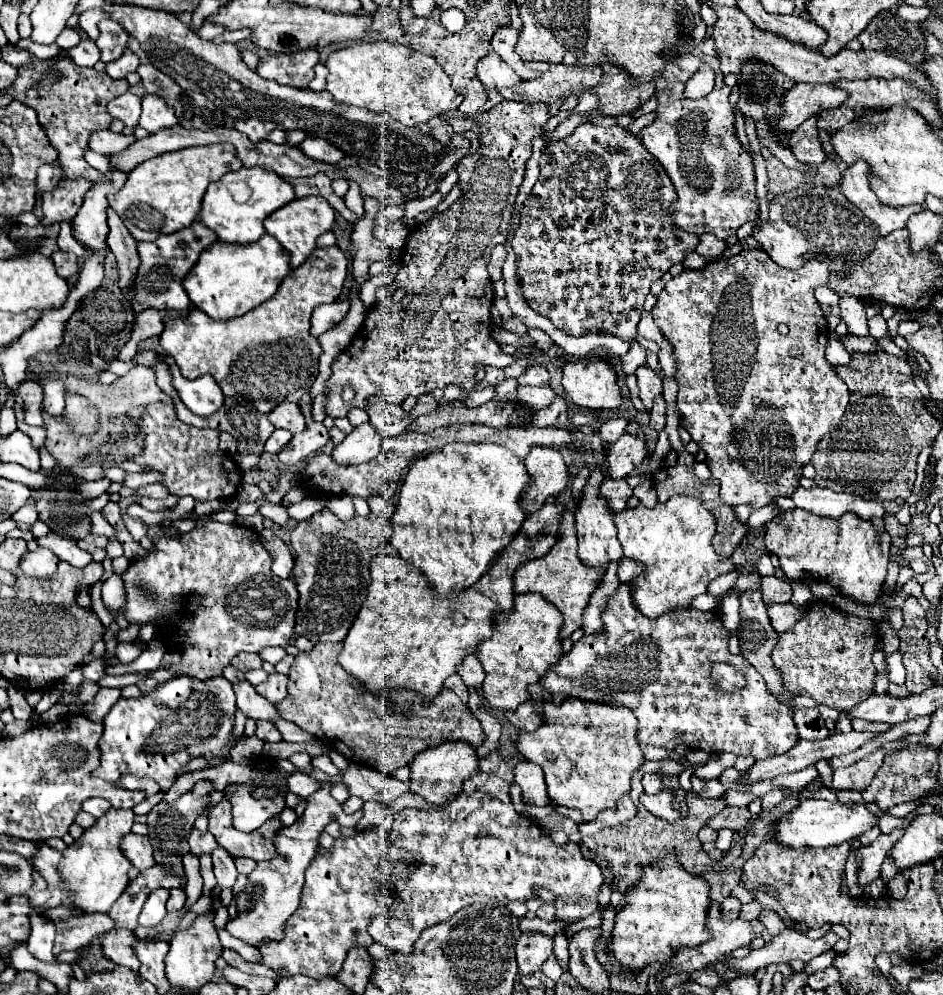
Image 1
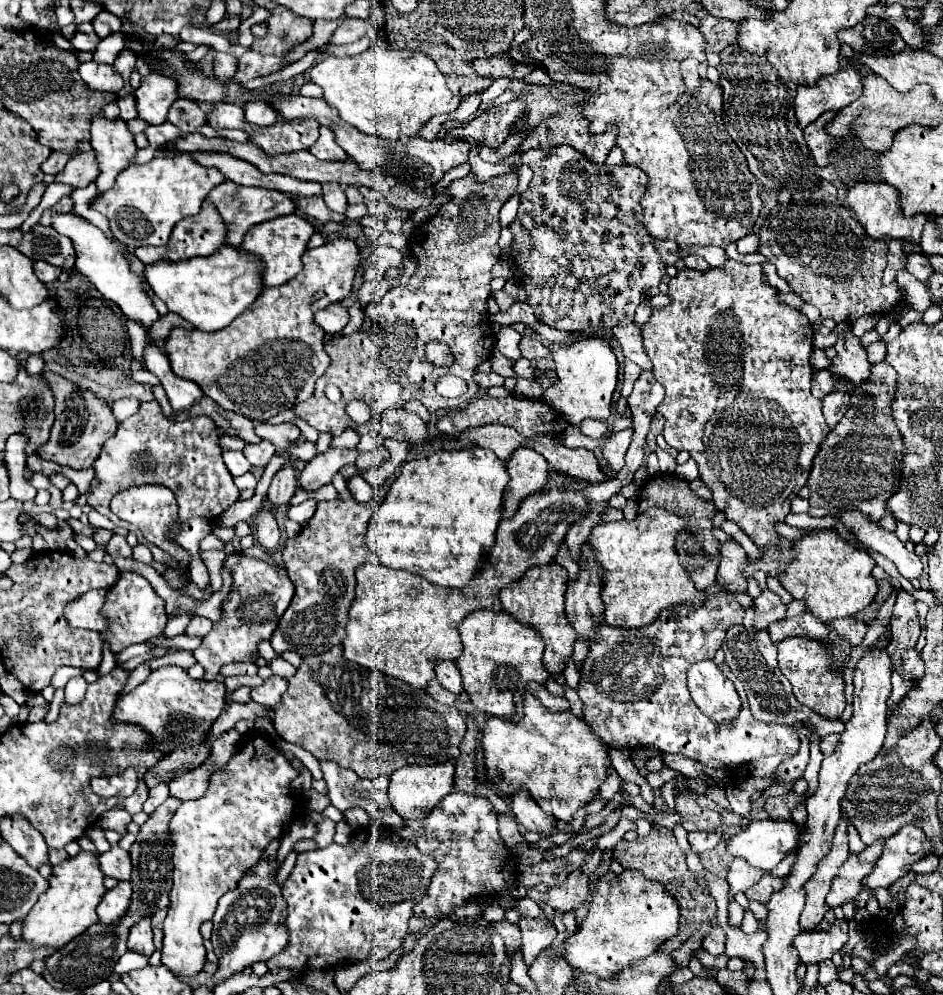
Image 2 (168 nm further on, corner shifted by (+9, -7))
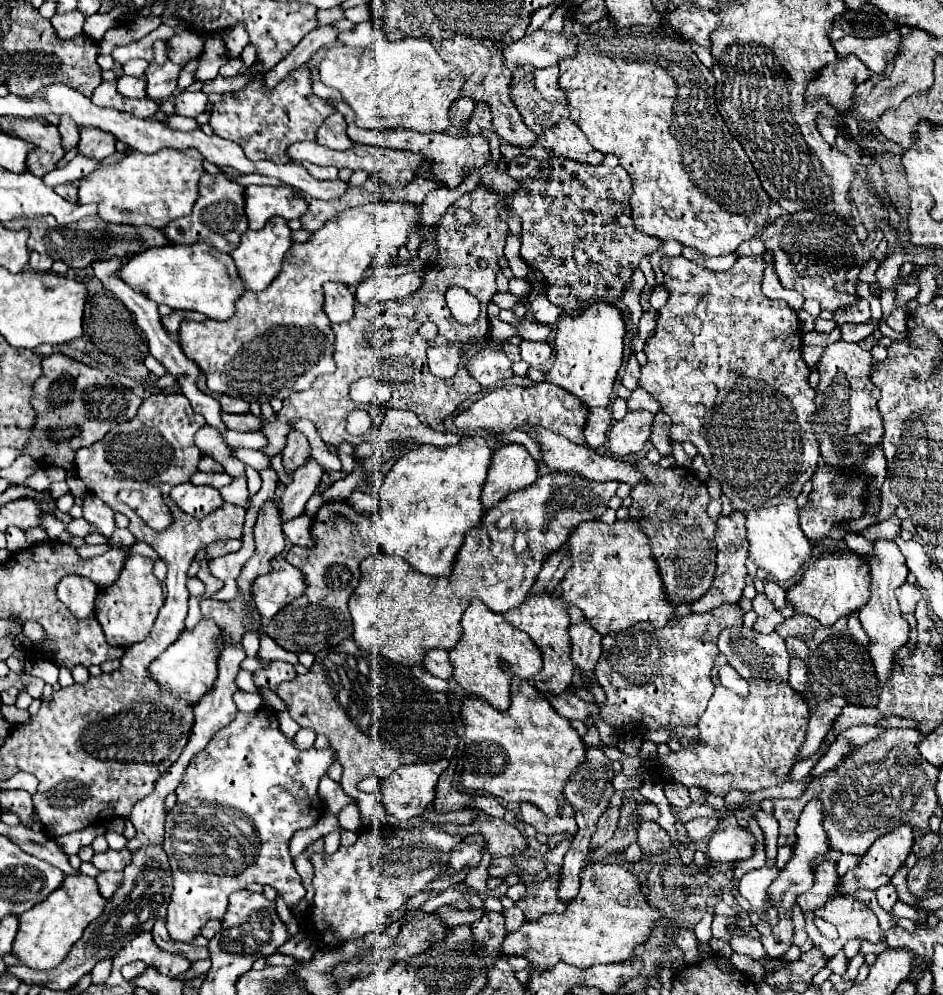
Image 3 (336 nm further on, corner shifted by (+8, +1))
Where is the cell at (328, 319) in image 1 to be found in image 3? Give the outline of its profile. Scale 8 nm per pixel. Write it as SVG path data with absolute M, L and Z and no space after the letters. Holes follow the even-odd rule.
M326 282L323 284L324 296L326 296L326 302L324 302L324 312L328 314L330 322L348 322L354 314L354 294L346 288L346 284L340 284L340 282Z

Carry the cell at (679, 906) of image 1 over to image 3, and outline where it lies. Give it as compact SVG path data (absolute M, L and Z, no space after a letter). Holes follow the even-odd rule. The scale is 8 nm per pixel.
M596 862L596 864L584 866L578 896L574 898L574 902L570 902L566 912L562 912L562 914L552 912L552 914L540 916L538 920L524 920L524 924L516 932L506 934L498 952L504 956L522 956L536 968L550 968L550 966L556 966L558 962L566 962L566 964L578 966L578 968L590 968L594 964L624 962L630 958L630 954L634 952L636 946L644 944L644 940L648 938L648 934L650 934L652 926L658 922L658 918L660 918L660 912L646 904L646 900L640 892L640 882L636 880L636 876L632 872L628 872L622 864Z

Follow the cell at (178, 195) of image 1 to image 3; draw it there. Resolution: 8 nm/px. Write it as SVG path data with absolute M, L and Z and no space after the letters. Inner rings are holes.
M158 150L154 154L132 152L120 162L102 166L84 176L78 186L78 202L96 204L98 216L106 222L164 228L174 218L192 212L198 198L198 178L202 174L202 154L198 150Z

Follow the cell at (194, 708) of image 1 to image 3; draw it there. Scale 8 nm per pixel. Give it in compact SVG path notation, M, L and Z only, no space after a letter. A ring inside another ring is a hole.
M202 618L196 624L196 628L182 630L180 638L152 662L150 676L164 690L168 690L172 694L178 694L180 698L186 698L190 702L198 702L214 686L216 674L218 674L216 662L220 658L222 646L224 646L222 628L216 626L216 622L210 622L208 618Z

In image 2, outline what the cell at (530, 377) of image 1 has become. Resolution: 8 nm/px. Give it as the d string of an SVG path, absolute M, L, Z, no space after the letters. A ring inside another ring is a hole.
M519 358L519 360L515 362L515 366L513 366L515 376L517 376L517 378L529 378L529 380L533 380L533 378L535 378L535 370L533 370L531 364L533 364L531 360Z

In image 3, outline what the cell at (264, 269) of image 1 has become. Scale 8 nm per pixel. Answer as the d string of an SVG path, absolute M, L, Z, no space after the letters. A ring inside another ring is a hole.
M170 244L164 248L150 248L132 256L122 270L118 270L118 278L130 284L130 288L142 290L142 294L156 304L166 304L172 310L202 312L212 320L230 318L234 314L234 302L244 294L244 284L234 268L232 256L208 246L202 250L202 244Z

